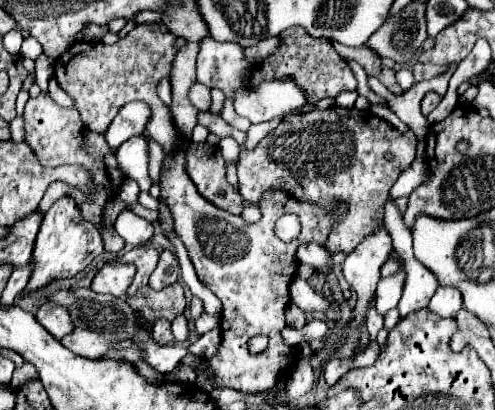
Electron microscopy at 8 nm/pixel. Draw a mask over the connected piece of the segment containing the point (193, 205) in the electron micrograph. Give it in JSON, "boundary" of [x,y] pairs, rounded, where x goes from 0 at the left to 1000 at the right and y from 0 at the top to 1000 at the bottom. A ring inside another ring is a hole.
{"boundary":[[[374,371],[345,380],[329,395],[325,420],[325,478],[349,522],[354,566],[370,585],[382,629],[394,649],[402,683],[451,737],[446,761],[446,844],[430,873],[422,873],[418,907],[398,907],[398,941],[414,956],[430,946],[475,946],[487,956],[535,956],[556,941],[556,932],[572,917],[580,898],[588,898],[600,878],[600,849],[592,859],[588,844],[572,834],[568,805],[580,795],[576,756],[584,746],[584,698],[600,673],[600,634],[596,634],[596,590],[576,595],[552,571],[552,546],[568,522],[600,522],[608,537],[604,595],[644,595],[657,600],[661,571],[673,546],[689,537],[701,517],[701,498],[693,488],[673,493],[669,512],[636,493],[608,493],[588,483],[580,468],[564,459],[535,463],[523,488],[527,537],[515,546],[491,541],[455,512],[422,498],[402,478],[394,449],[382,439],[374,420]],[[535,815],[543,824],[543,844],[527,863],[503,859],[503,829]]]}

